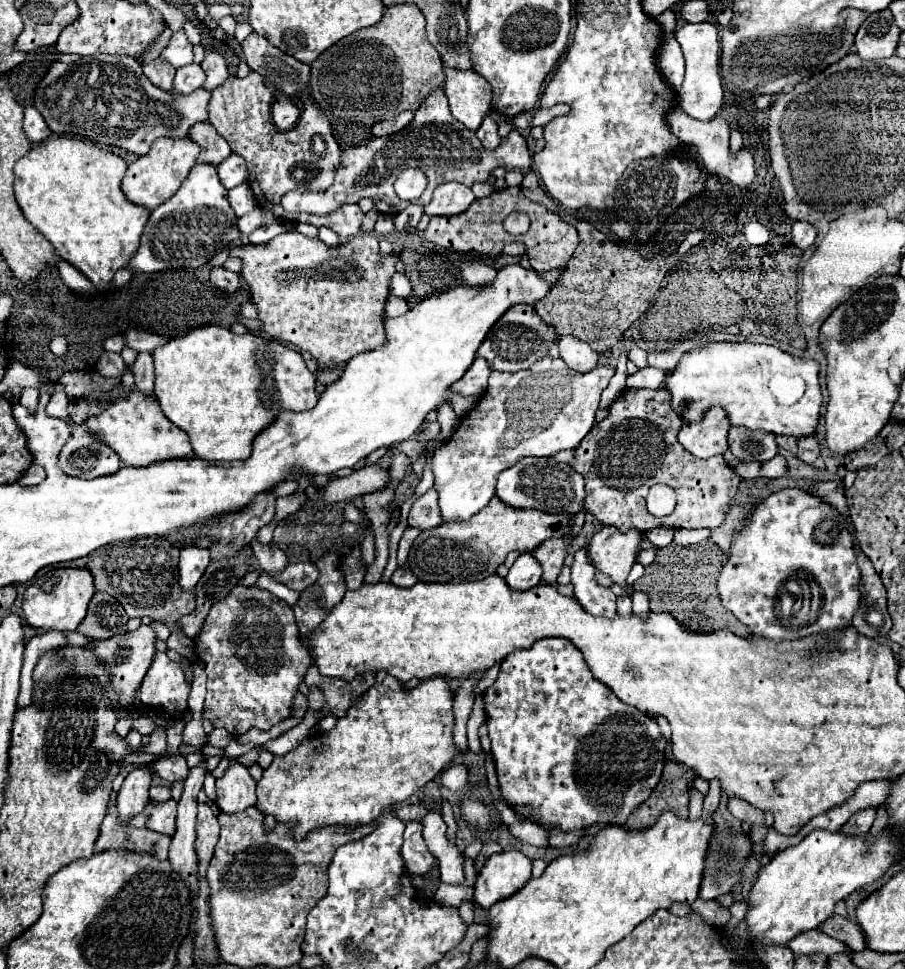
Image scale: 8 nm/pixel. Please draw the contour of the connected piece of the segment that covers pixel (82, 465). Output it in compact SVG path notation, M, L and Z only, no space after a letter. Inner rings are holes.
M73 425L73 435L61 451L61 469L71 477L95 479L117 473L121 469L121 459L83 427Z

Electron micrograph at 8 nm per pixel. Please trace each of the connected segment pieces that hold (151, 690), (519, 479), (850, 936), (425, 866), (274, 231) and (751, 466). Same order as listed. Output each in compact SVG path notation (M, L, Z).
M157 651L137 697L145 707L163 709L167 715L179 719L187 711L189 697L189 685L181 665L171 661L163 651Z
M523 457L513 467L509 467L509 469L505 469L505 471L499 473L499 477L497 477L497 497L505 505L515 507L515 509L541 509L541 511L551 513L551 515L575 517L583 509L583 501L585 501L585 479L571 465L559 463L553 457Z
M833 915L833 917L829 917L825 923L821 923L819 927L821 927L823 933L827 933L829 937L843 941L843 943L845 943L849 949L853 949L855 953L867 949L863 931L861 931L859 925L853 923L851 919L843 919L843 917L839 917L839 915Z
M417 821L405 823L403 859L405 859L407 871L413 875L423 875L435 865L435 857L429 853L427 845L421 837L421 825Z
M267 225L267 227L263 227L263 229L257 229L257 231L253 231L251 235L249 235L249 241L253 243L253 245L265 245L265 243L269 243L275 235L279 235L279 233L283 233L285 229L281 229L279 225Z
M741 461L737 467L735 467L737 475L741 475L743 479L757 479L761 475L761 463L745 463Z

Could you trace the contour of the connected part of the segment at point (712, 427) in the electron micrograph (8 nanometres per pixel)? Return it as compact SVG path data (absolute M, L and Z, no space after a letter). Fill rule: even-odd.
M721 409L705 413L701 423L683 423L679 431L679 443L699 459L709 459L713 455L727 451L727 431L729 423Z

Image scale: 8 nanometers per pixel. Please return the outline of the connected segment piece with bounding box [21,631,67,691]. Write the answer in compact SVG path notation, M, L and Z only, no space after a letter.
M49 631L49 633L43 633L43 635L35 635L27 643L27 657L23 659L23 673L21 673L21 681L27 687L27 691L33 689L33 667L41 659L41 653L47 653L51 649L65 647L65 645L67 645L67 639L59 631Z

